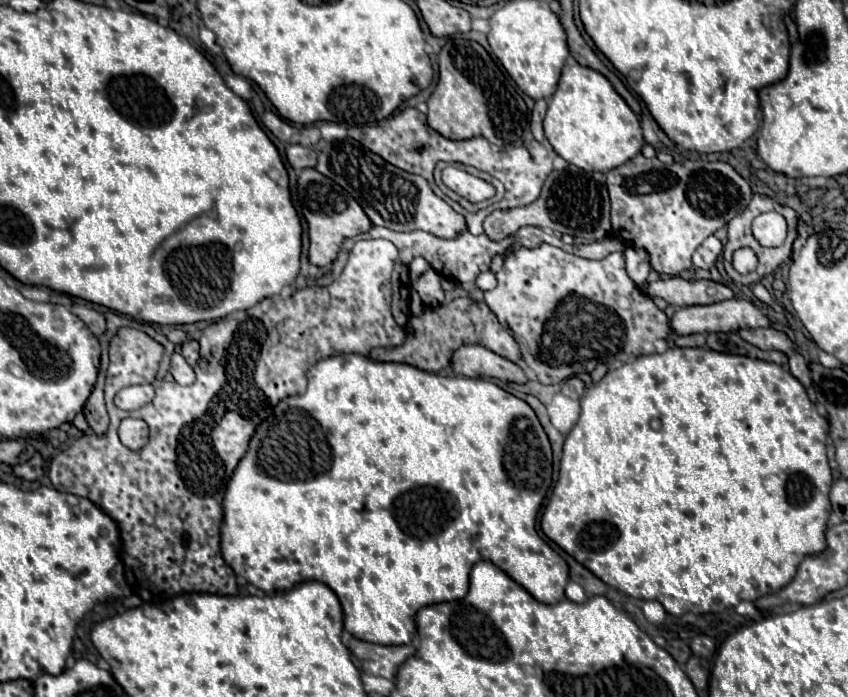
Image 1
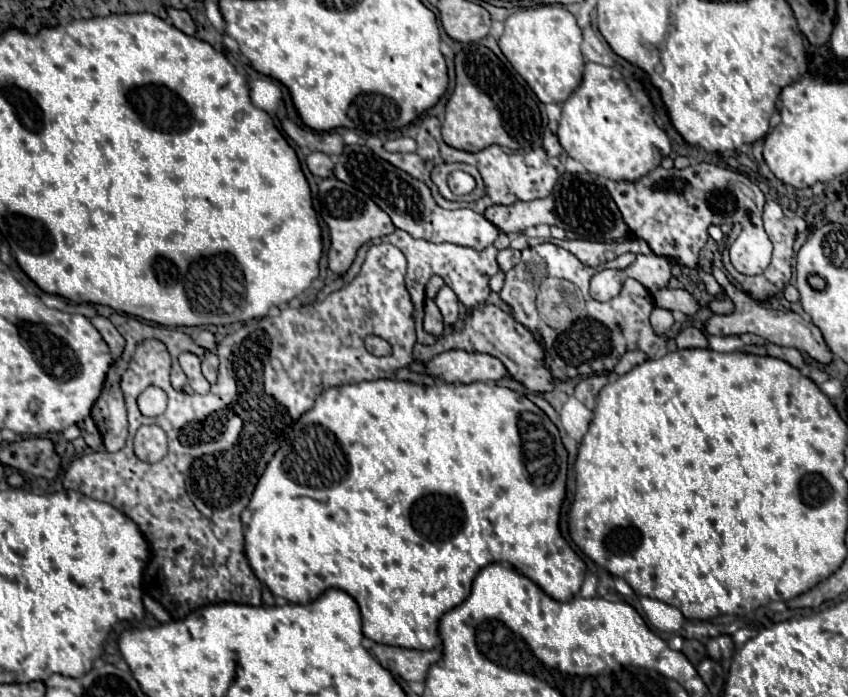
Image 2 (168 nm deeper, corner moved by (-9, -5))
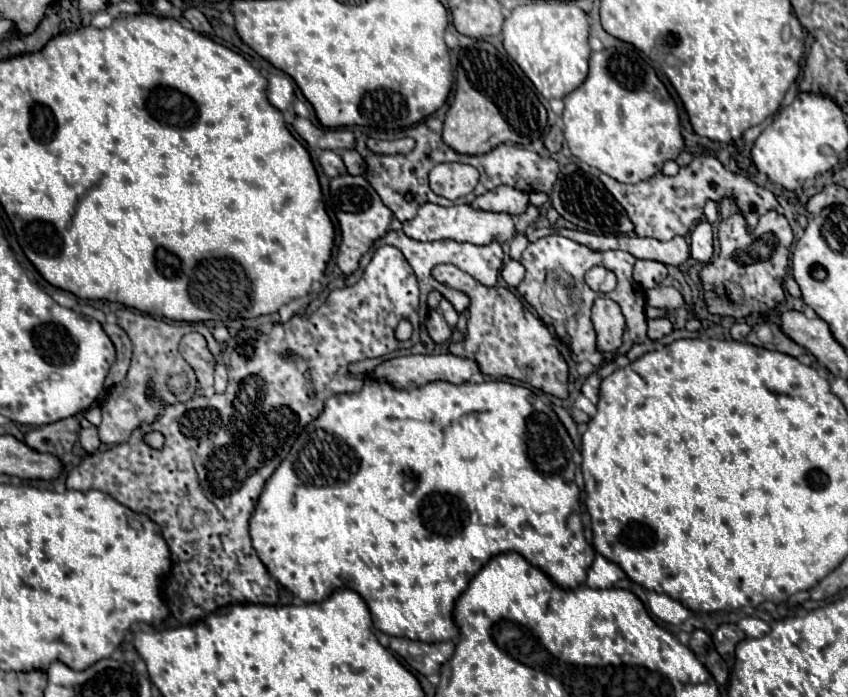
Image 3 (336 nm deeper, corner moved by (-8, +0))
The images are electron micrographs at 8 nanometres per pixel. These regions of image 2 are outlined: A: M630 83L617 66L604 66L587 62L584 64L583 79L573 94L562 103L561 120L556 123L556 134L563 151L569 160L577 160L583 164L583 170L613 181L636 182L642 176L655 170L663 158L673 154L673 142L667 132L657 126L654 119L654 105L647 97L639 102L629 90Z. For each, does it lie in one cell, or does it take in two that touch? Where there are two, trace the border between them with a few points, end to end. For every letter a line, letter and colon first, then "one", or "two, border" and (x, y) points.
A: one

